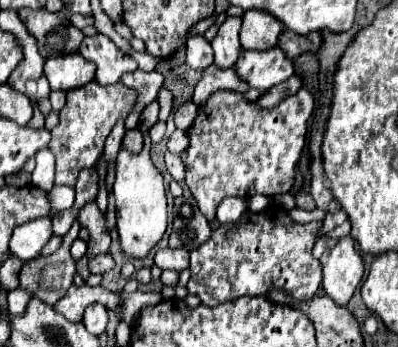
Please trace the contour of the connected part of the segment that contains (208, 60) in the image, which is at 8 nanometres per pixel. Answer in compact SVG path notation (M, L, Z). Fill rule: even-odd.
M197 35L197 37L187 41L185 57L187 57L187 65L191 69L201 69L203 71L213 63L213 49L211 49L209 41L205 41L201 35Z

